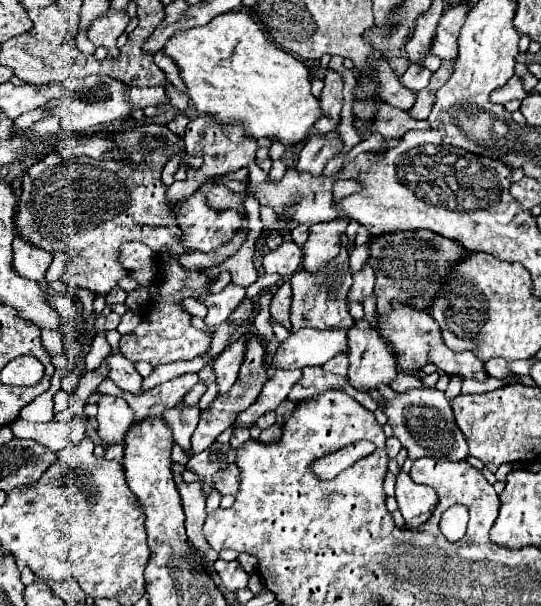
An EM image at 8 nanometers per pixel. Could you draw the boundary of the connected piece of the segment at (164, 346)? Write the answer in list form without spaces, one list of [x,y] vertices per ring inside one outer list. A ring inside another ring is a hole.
[[[168,253],[158,255],[160,261],[168,263],[168,275],[160,281],[158,285],[158,295],[150,299],[146,315],[142,317],[142,323],[130,333],[124,335],[120,339],[120,353],[124,357],[128,357],[132,363],[136,361],[148,361],[152,367],[156,365],[164,365],[164,363],[172,363],[172,361],[188,361],[200,355],[206,355],[210,349],[210,337],[204,331],[198,331],[190,325],[190,313],[186,313],[180,303],[186,297],[200,297],[202,293],[208,293],[206,285],[210,283],[210,279],[202,273],[202,271],[186,271],[180,265],[176,265],[176,261],[172,261],[172,257],[168,257]]]

